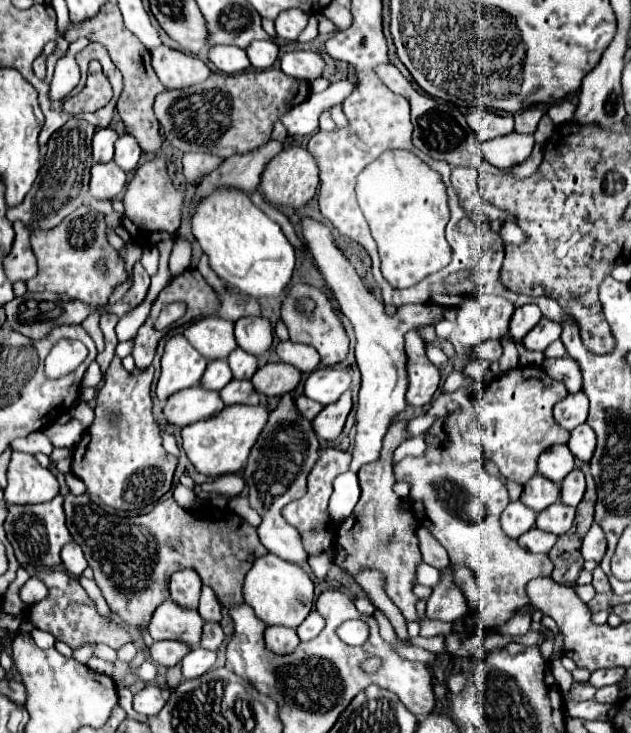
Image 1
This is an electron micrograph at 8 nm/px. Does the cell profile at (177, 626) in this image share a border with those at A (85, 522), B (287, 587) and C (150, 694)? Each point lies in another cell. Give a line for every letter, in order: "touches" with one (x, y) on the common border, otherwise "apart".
A: touches (155, 611)
B: apart
C: apart

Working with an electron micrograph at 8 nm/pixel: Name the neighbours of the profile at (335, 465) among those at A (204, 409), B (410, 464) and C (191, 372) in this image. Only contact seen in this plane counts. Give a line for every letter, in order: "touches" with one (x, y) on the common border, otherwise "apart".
A: apart
B: apart
C: apart

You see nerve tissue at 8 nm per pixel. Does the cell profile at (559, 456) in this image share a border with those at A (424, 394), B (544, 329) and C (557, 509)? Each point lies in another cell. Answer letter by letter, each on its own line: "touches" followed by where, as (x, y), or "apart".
A: apart
B: apart
C: apart

